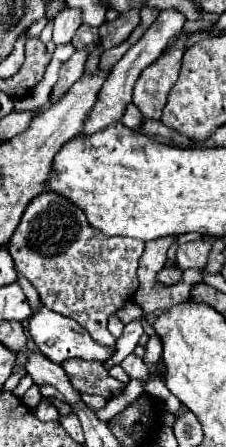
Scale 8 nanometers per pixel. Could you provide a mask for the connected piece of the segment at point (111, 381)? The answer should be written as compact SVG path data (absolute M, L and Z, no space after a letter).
M67 359L67 363L61 363L61 367L69 375L73 389L81 395L91 393L91 395L99 395L103 399L111 399L125 391L125 383L111 377L109 371L103 367L103 363Z

